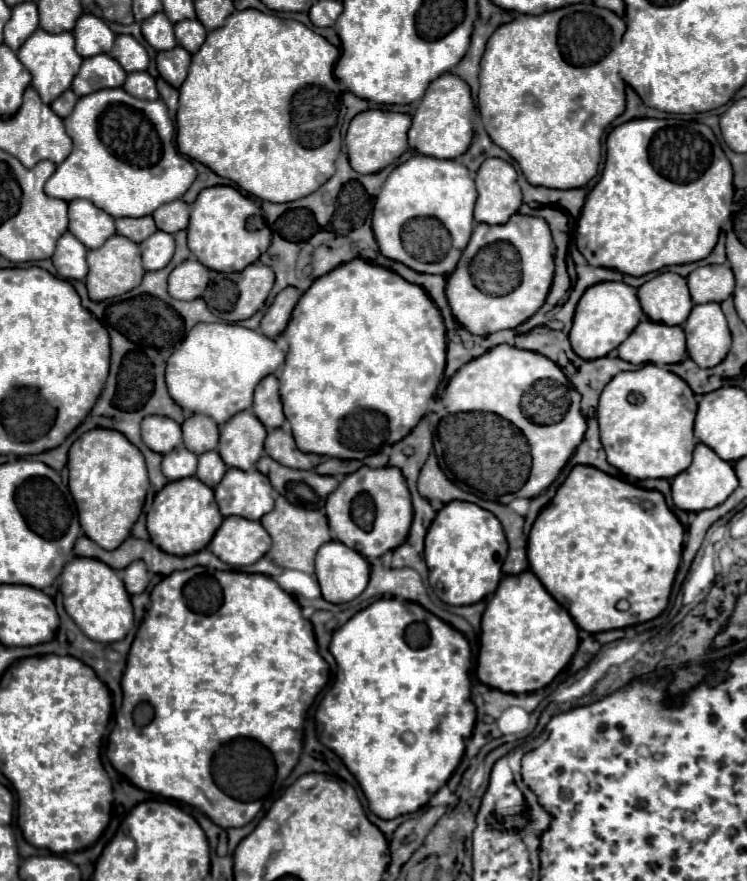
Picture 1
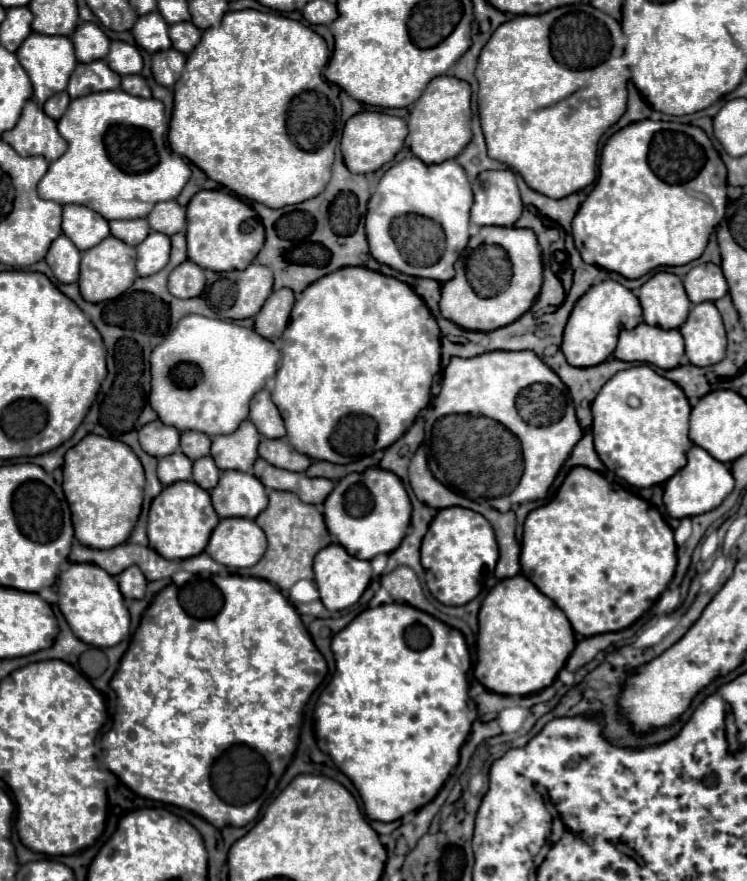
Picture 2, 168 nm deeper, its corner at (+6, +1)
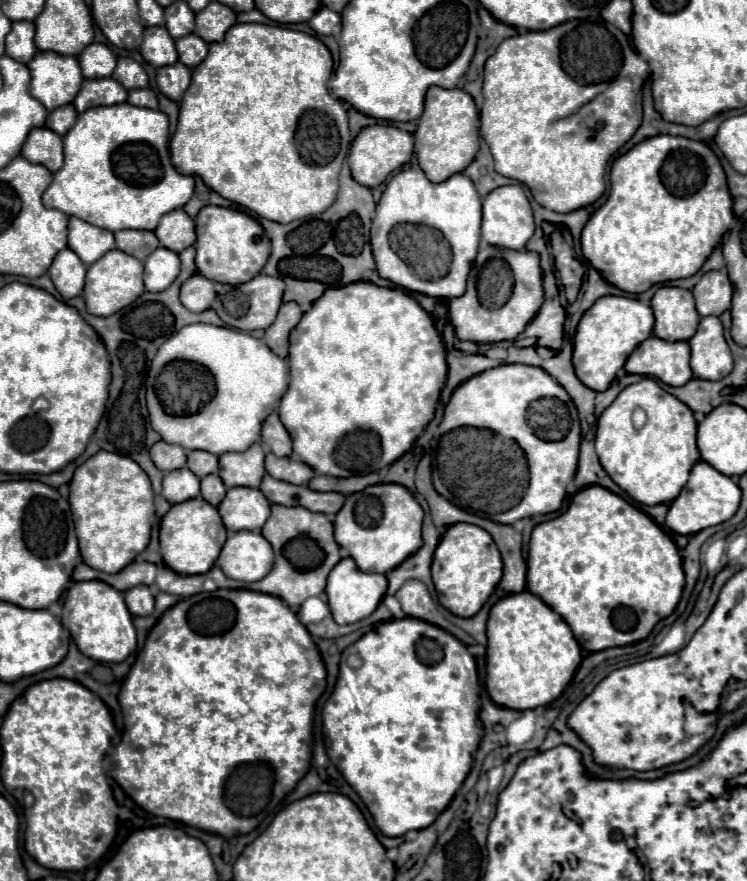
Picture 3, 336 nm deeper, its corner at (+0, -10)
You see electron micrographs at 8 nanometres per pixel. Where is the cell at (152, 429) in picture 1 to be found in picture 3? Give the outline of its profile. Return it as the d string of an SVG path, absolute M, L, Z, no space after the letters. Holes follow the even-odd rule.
M164 440L156 442L150 448L150 458L162 472L172 472L186 466L186 450L178 444L168 444Z

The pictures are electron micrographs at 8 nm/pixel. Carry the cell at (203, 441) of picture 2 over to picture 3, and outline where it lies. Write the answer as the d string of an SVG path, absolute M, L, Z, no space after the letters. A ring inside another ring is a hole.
M192 450L188 452L188 468L198 476L208 476L218 472L218 456L204 452L204 450Z

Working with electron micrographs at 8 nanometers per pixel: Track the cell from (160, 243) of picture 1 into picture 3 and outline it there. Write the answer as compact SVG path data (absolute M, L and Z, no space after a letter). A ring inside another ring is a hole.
M156 248L144 262L144 284L148 292L166 290L180 272L180 258L168 248Z

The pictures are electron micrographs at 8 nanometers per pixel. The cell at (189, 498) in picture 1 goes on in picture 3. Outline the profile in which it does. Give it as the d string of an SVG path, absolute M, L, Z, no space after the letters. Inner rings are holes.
M202 498L186 500L182 504L174 504L168 514L162 518L160 524L160 554L168 568L174 568L174 572L182 576L192 574L206 574L214 560L218 558L218 552L222 550L222 544L226 542L226 528L220 520L220 514L214 506L206 504Z

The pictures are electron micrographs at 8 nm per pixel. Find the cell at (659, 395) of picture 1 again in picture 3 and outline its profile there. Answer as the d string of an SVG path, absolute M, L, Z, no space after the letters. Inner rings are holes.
M642 378L626 386L598 418L596 454L608 476L636 502L646 506L670 504L678 498L692 466L700 460L696 437L697 422L690 408L662 390L652 378Z

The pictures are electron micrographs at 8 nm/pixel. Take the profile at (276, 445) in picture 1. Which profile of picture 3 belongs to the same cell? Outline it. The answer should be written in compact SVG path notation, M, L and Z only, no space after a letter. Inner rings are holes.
M272 452L266 454L266 472L276 480L290 484L308 484L308 480L314 476L314 470L310 466L292 458L278 458Z

